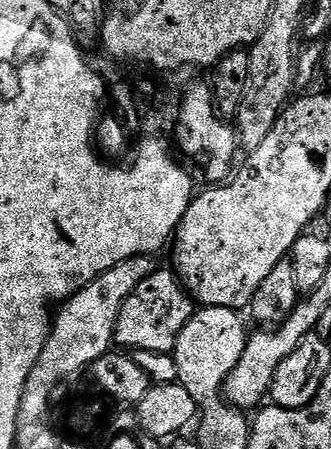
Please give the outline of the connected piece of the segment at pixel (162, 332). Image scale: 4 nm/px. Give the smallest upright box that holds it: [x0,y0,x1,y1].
[113,267,195,353]

